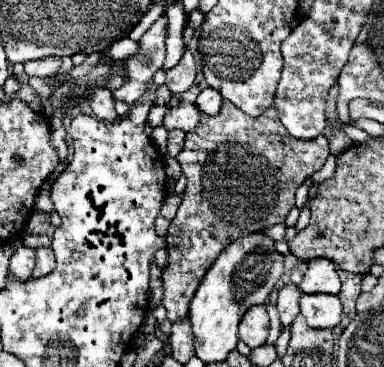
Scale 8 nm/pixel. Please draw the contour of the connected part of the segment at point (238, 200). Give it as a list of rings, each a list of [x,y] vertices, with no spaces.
[[[223,102],[223,108],[215,118],[205,118],[205,114],[201,114],[199,126],[193,132],[187,132],[185,146],[177,154],[177,162],[187,176],[187,190],[183,194],[177,216],[173,218],[165,236],[169,262],[163,268],[161,304],[167,310],[169,322],[177,322],[177,318],[187,318],[189,302],[201,278],[217,260],[221,250],[225,250],[225,246],[229,246],[237,238],[243,238],[245,234],[253,234],[273,224],[285,222],[287,214],[295,206],[297,188],[325,164],[327,156],[329,144],[325,136],[309,142],[301,142],[289,136],[289,132],[281,126],[277,118],[277,110],[273,108],[265,110],[265,114],[261,114],[259,118],[249,118],[247,114],[241,114],[241,110],[237,110],[237,106],[233,106],[231,102]]]

